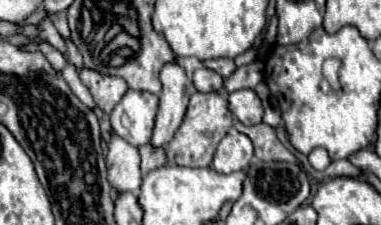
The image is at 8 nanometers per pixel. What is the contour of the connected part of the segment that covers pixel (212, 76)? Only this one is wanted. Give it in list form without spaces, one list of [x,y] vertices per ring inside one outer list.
[[[201,67],[201,69],[195,71],[193,83],[195,83],[195,89],[203,91],[203,93],[223,89],[223,77],[219,77],[219,73],[215,73],[215,71],[207,69],[207,67]]]

